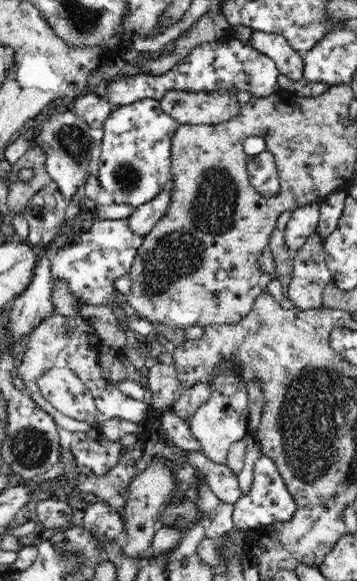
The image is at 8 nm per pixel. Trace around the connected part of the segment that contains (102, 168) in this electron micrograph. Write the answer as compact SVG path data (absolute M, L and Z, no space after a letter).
M153 98L139 99L127 106L117 107L107 117L102 126L103 138L101 161L99 164L99 183L112 197L115 204L128 204L137 209L148 200L156 198L171 182L171 166L174 158L173 138L179 123L167 114L160 101Z

